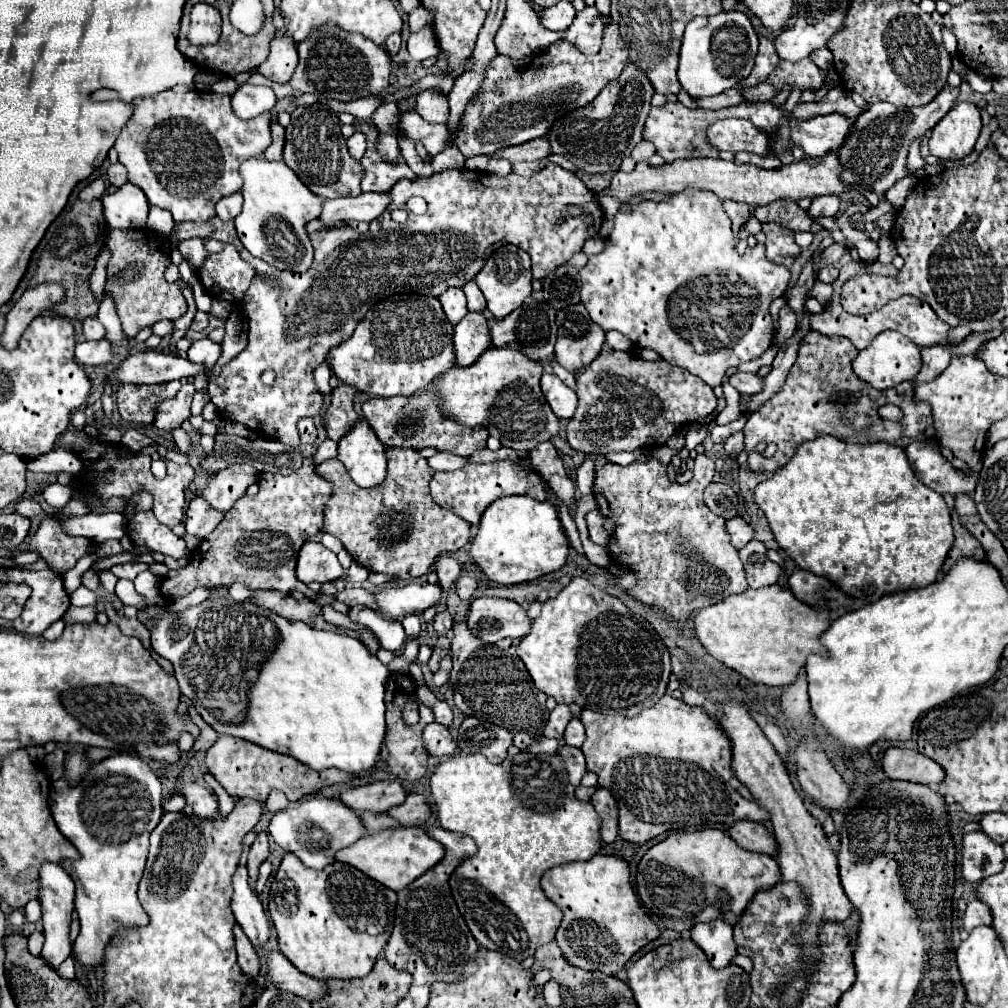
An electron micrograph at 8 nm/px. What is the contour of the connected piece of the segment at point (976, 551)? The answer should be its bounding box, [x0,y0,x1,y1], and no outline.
[943,511,985,575]

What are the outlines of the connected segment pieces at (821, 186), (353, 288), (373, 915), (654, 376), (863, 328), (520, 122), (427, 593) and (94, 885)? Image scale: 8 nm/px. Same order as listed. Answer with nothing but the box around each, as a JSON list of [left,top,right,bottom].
[[593,151,853,207],[211,163,603,455],[269,853,395,979],[567,343,717,453],[809,261,949,349],[455,23,627,157],[373,581,441,621],[51,757,163,969]]

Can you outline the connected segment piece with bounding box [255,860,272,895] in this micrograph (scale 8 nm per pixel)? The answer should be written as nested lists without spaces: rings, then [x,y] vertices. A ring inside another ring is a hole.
[[[266,860],[261,864],[259,868],[259,876],[255,887],[255,892],[257,895],[259,895],[262,892],[271,873],[272,873],[272,866],[269,863],[269,861]]]

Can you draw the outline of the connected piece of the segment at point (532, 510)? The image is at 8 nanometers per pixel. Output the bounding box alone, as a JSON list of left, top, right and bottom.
[469,497,567,585]

